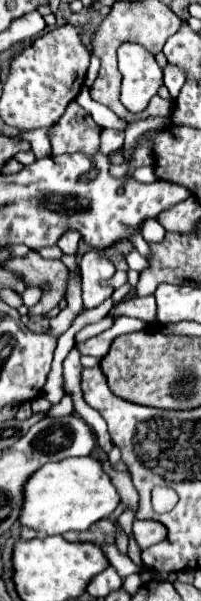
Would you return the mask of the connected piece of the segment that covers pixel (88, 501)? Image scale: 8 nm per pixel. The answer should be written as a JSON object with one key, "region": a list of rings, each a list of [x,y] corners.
{"region":[[[72,457],[72,459],[48,463],[28,479],[28,485],[24,485],[24,509],[20,515],[20,523],[24,527],[38,531],[40,535],[62,535],[70,529],[86,531],[92,523],[110,517],[112,511],[118,507],[118,503],[120,503],[120,495],[112,485],[110,475],[102,469],[102,463],[92,457]]]}

